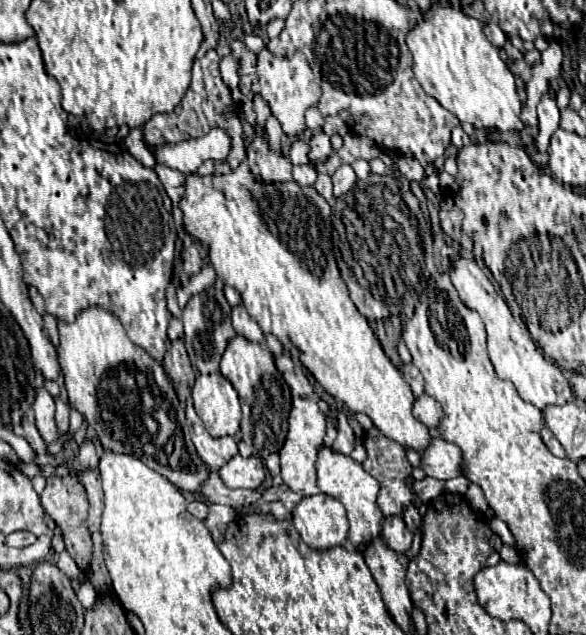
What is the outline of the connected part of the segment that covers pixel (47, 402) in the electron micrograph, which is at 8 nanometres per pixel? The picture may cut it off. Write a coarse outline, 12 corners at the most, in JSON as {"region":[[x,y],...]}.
{"region":[[43,386],[33,410],[45,444],[59,438],[55,400]]}

